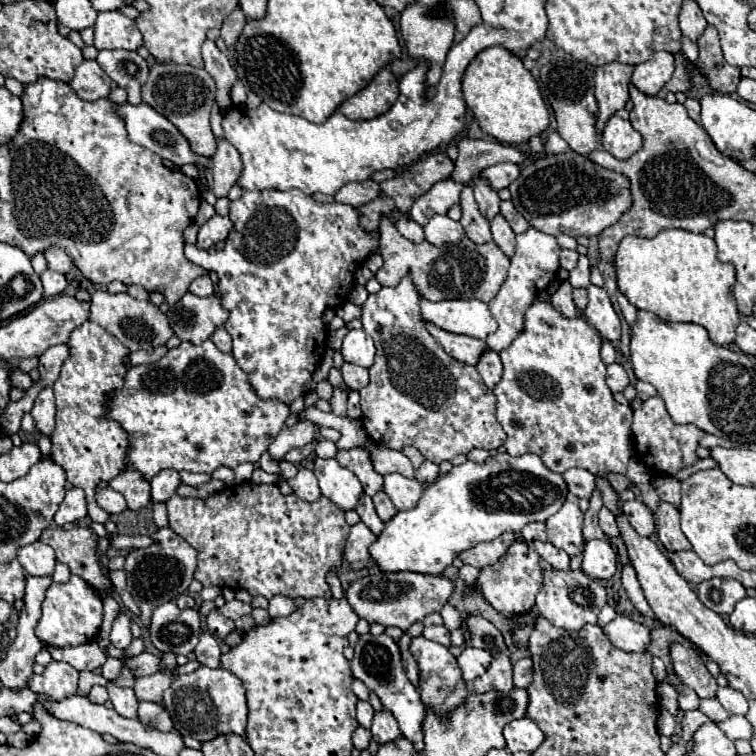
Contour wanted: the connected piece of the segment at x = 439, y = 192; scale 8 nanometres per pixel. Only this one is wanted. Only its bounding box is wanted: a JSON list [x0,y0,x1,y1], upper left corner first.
[411,180,465,226]

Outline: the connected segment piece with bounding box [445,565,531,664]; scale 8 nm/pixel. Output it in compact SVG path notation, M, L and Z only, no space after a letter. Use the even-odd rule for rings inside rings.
M453 565L445 569L445 576L449 576L449 579L455 582L455 592L453 592L453 596L449 598L449 602L451 602L461 614L479 614L479 616L487 618L495 628L499 628L499 630L503 632L505 644L507 644L511 652L511 661L513 664L521 658L531 656L528 649L521 650L515 646L512 639L512 631L511 628L509 628L511 620L509 620L505 614L497 612L497 610L483 598L483 594L479 592L477 586L467 588L467 584L459 578L459 570Z

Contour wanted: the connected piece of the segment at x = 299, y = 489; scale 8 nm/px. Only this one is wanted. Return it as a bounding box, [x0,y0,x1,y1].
[287,468,321,502]

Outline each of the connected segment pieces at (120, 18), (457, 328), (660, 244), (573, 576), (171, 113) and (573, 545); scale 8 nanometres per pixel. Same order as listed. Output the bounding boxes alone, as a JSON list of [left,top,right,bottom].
[[95,12,143,50],[421,298,497,340],[613,228,741,346],[537,570,607,630],[143,64,215,154],[547,494,583,556]]

